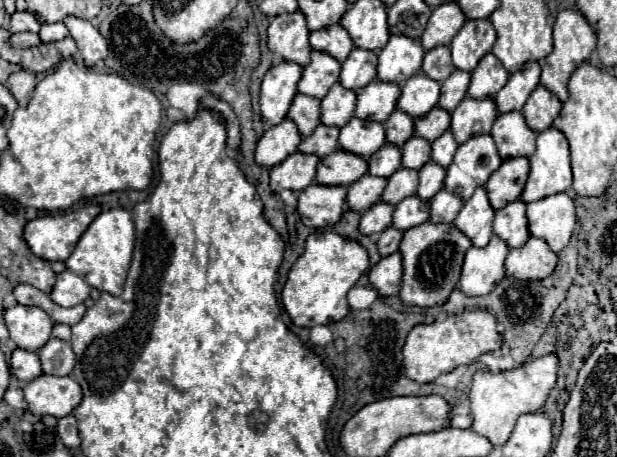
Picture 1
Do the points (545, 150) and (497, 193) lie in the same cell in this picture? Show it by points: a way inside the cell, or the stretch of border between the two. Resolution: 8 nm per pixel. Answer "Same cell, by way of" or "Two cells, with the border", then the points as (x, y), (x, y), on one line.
Two cells, with the border (520, 198), (520, 195), (522, 194), (524, 187), (526, 186), (526, 181), (528, 180), (528, 175), (530, 172), (529, 158)

